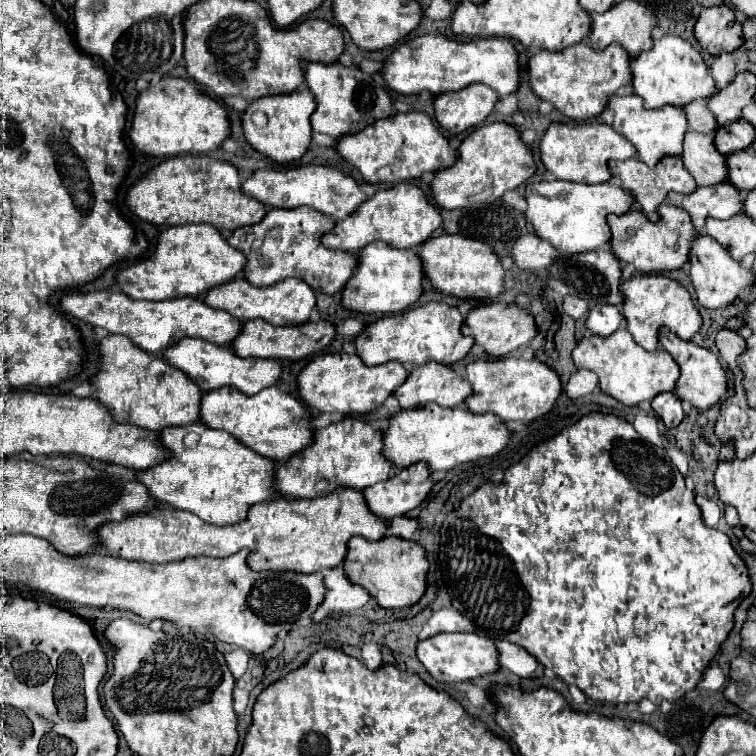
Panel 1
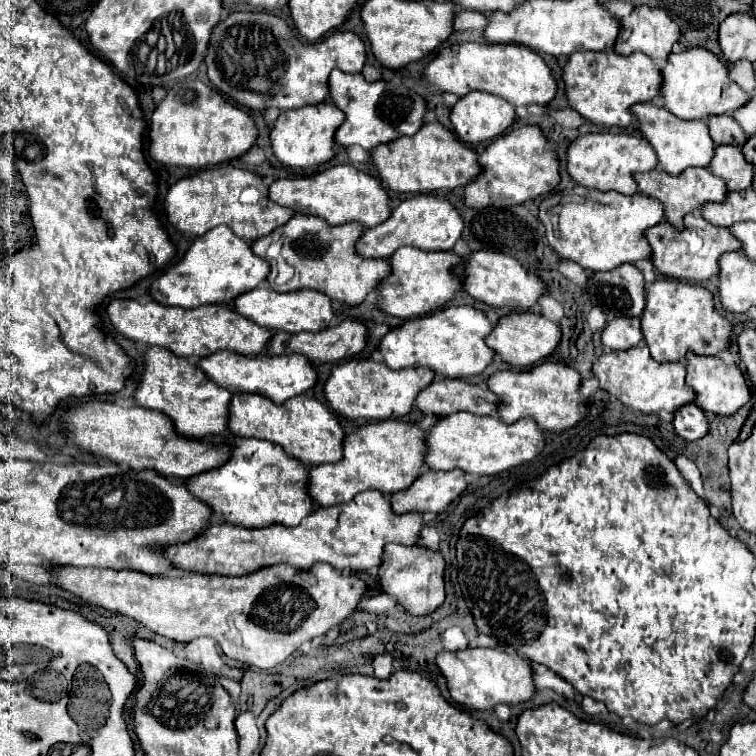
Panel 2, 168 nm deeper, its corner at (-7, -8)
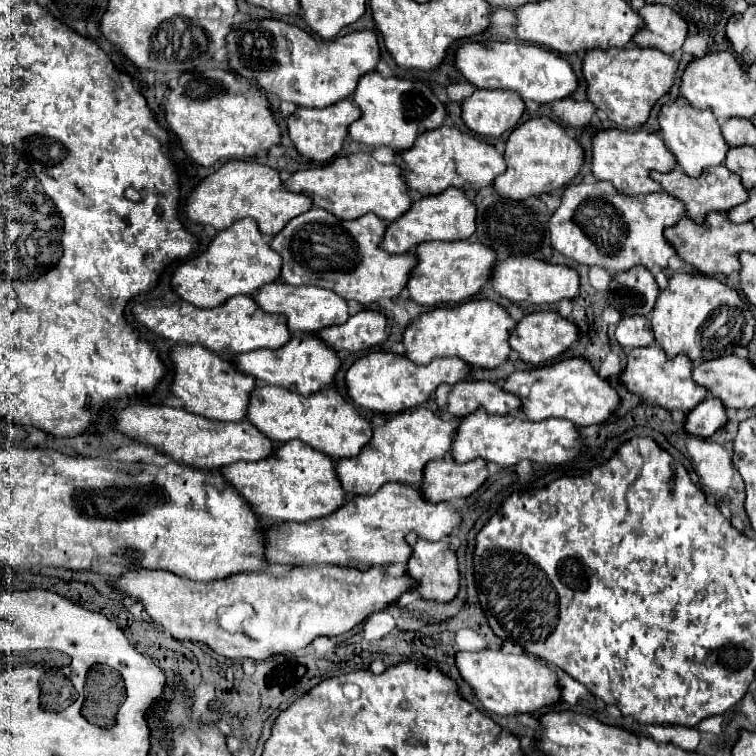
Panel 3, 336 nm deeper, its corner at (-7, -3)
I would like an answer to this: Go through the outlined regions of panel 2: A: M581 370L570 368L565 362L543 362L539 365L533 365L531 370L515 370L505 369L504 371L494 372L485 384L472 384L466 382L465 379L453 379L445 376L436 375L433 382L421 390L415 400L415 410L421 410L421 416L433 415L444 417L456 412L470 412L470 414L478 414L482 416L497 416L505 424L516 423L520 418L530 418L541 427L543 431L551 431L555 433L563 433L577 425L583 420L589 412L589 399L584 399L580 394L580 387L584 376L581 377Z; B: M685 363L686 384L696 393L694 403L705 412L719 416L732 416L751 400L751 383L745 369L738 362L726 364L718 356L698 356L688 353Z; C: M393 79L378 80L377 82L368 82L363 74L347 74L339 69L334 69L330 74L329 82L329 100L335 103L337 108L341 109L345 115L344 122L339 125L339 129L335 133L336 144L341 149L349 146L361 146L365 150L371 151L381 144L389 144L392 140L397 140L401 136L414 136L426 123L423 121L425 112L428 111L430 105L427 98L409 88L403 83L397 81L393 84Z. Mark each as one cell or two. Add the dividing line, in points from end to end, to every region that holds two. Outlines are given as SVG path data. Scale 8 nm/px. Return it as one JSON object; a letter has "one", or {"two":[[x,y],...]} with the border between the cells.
{"A":{"two":[[485,384],[499,400],[497,415]]},"B":"one","C":"one"}

